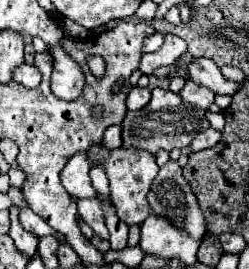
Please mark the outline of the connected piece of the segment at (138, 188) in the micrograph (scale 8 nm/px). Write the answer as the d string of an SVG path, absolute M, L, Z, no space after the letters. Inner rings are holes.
M102 143L92 145L86 151L86 157L90 165L102 165L106 171L106 177L110 181L110 195L114 195L114 207L118 217L128 225L140 225L150 215L150 205L146 201L146 193L150 191L150 185L158 173L156 157L152 153L146 153L144 149L106 149Z

